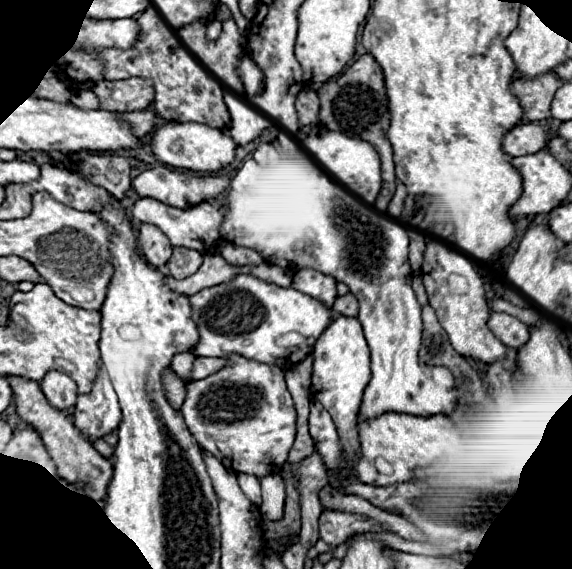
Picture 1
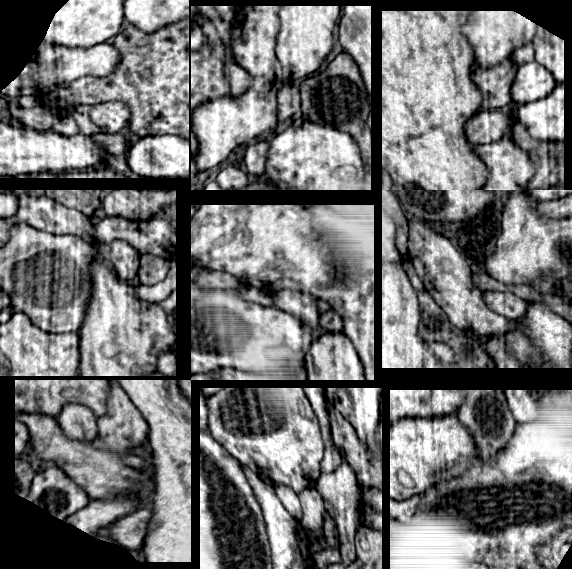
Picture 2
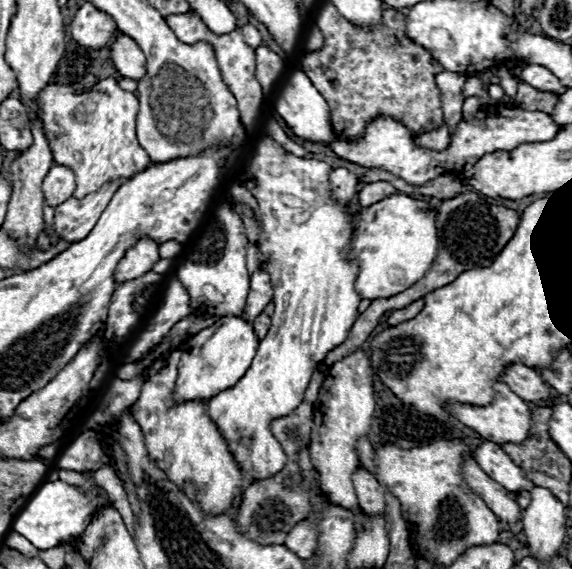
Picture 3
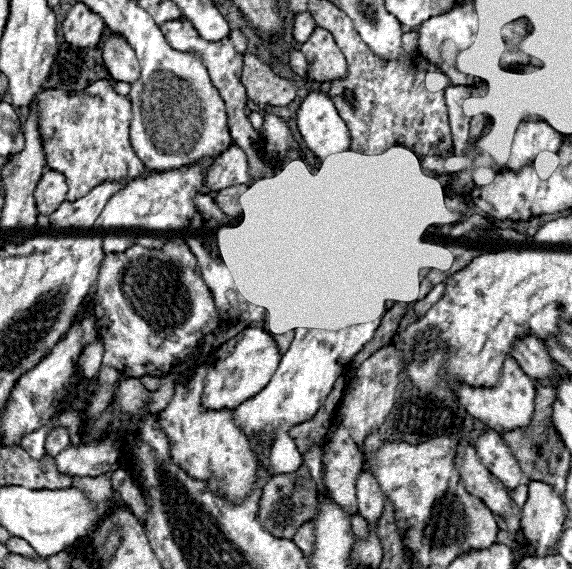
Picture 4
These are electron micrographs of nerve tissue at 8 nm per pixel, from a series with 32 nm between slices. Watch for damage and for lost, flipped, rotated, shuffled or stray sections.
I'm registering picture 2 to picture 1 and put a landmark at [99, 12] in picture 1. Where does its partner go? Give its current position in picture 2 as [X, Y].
[71, 42]

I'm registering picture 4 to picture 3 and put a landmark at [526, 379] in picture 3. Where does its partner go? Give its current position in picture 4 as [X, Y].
[537, 357]

